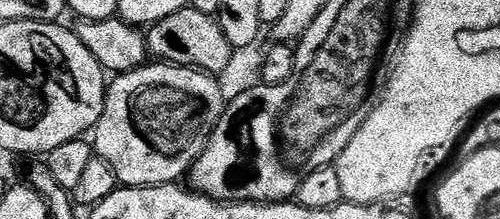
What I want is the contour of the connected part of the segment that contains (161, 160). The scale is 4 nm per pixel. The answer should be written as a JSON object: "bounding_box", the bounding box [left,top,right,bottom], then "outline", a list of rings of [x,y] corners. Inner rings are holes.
{"bounding_box":[94,61,226,187],"outline":[[[152,61],[142,67],[135,67],[133,71],[126,71],[115,76],[116,79],[107,84],[106,94],[104,96],[104,112],[102,117],[97,121],[94,128],[94,151],[102,161],[116,175],[117,184],[125,187],[160,187],[163,183],[176,183],[177,181],[189,174],[192,166],[198,161],[198,157],[203,153],[208,139],[212,136],[212,131],[216,127],[216,122],[222,117],[226,106],[222,91],[219,89],[217,76],[210,75],[206,71],[198,71],[194,67],[177,67],[171,63],[163,61]]]}

